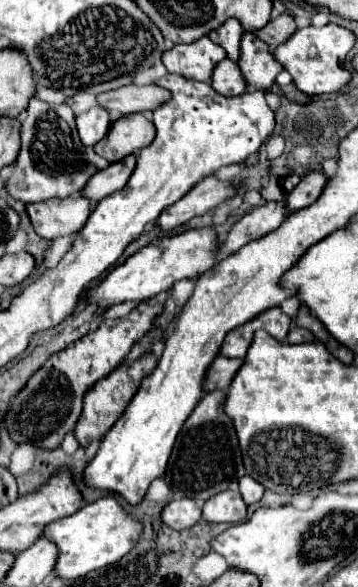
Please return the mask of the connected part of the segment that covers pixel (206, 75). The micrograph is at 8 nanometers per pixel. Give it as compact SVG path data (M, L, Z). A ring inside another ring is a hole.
M201 37L189 45L175 45L165 51L163 65L169 73L195 81L209 81L215 65L225 57L227 53L219 45L215 45L209 37Z

